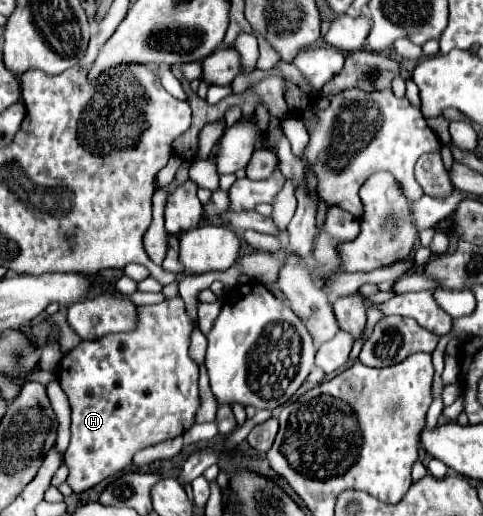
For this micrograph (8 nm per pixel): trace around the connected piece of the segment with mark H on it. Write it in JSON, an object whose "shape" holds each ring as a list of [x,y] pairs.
{"shape":[[[179,296],[155,306],[139,306],[139,326],[127,334],[109,334],[99,340],[81,342],[61,360],[59,382],[71,402],[71,442],[65,452],[65,464],[69,466],[67,484],[73,492],[85,492],[131,464],[131,458],[161,440],[181,436],[195,424],[195,412],[199,408],[197,378],[199,368],[189,358],[189,336],[193,322],[187,316],[185,304]]]}

